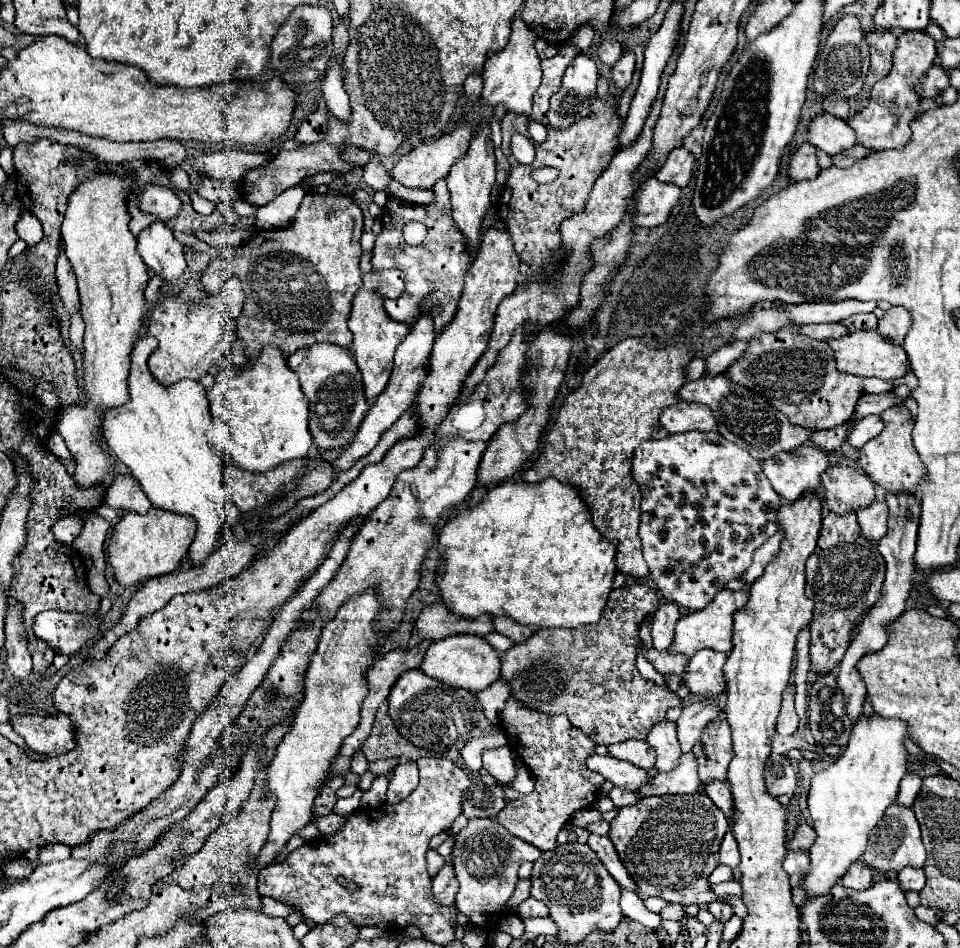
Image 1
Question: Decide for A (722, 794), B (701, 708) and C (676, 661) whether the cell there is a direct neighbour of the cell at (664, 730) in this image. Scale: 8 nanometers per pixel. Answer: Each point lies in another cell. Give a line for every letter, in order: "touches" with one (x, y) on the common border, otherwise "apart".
A: apart
B: touches (676, 738)
C: apart

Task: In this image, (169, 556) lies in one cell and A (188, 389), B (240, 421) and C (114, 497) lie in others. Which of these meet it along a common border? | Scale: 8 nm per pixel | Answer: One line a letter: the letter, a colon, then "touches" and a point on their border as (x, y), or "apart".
A: touches (185, 514)
B: apart
C: touches (137, 511)

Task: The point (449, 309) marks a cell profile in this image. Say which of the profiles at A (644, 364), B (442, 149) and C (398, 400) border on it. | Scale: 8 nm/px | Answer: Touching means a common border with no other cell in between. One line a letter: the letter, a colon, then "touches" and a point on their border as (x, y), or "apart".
A: apart
B: touches (436, 181)
C: touches (430, 315)

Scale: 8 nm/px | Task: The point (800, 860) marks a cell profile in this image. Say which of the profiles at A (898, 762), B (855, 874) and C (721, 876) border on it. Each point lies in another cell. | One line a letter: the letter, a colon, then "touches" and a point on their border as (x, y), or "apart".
A: touches (807, 869)
B: apart
C: apart

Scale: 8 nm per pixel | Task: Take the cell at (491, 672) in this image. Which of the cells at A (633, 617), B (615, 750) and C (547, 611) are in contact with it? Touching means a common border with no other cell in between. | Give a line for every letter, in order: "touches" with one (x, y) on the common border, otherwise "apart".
A: touches (500, 666)
B: apart
C: apart

